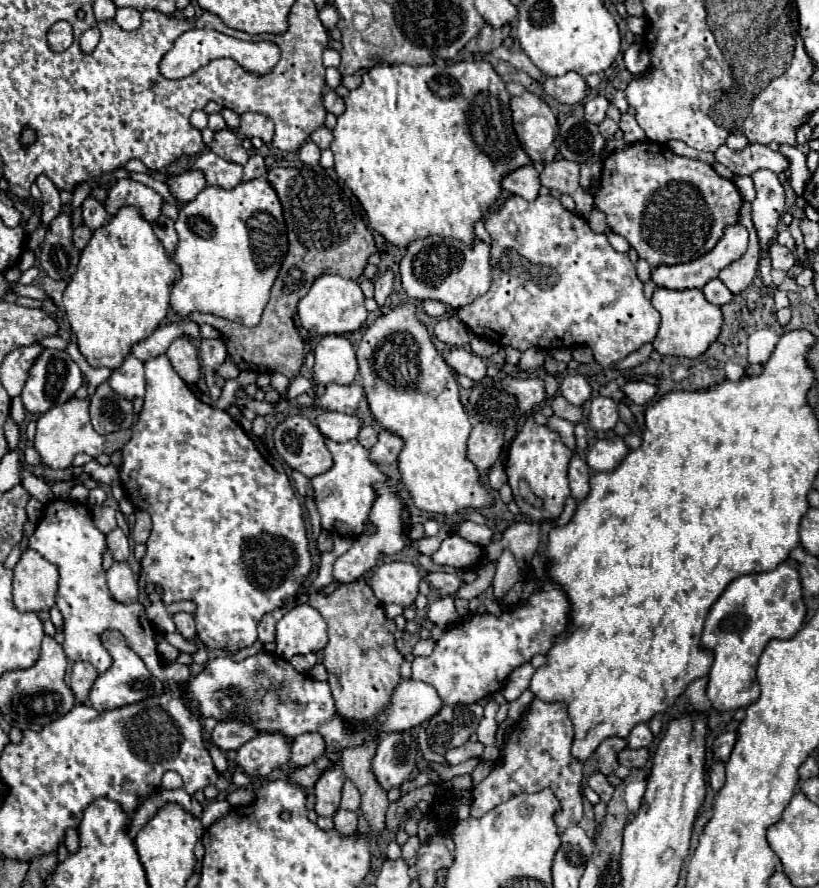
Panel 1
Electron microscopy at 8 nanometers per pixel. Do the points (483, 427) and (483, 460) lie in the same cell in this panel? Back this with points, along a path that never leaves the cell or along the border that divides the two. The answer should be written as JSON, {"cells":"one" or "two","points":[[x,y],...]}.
{"cells":"one","points":[[489,446]]}

